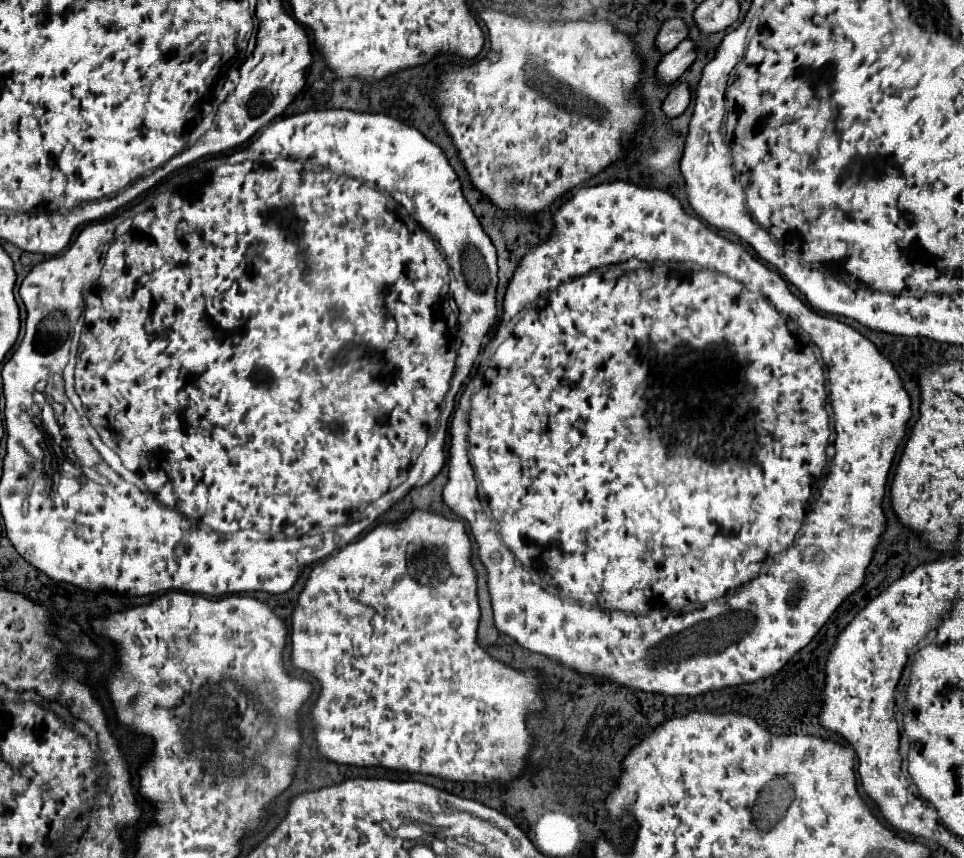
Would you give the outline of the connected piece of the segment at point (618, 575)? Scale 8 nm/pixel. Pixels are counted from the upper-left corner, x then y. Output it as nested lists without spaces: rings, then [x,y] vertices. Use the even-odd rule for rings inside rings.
[[[611,182],[611,184],[599,184],[599,186],[585,186],[585,188],[579,188],[579,190],[577,190],[577,192],[575,192],[575,194],[573,194],[573,198],[571,198],[571,200],[569,200],[569,202],[565,202],[565,204],[563,204],[563,206],[561,206],[561,208],[559,208],[559,210],[557,210],[557,212],[555,212],[555,216],[553,216],[553,220],[555,220],[555,230],[553,230],[553,234],[551,234],[551,238],[549,238],[549,240],[547,240],[547,242],[543,242],[543,244],[539,244],[539,246],[537,246],[537,248],[533,248],[533,250],[531,250],[531,252],[529,252],[529,254],[525,254],[525,258],[523,258],[523,260],[521,260],[521,264],[519,264],[519,266],[517,266],[517,270],[515,270],[515,276],[513,276],[513,280],[511,280],[511,282],[509,282],[509,288],[507,288],[507,294],[505,294],[505,302],[503,302],[503,308],[504,308],[504,314],[503,314],[503,317],[502,317],[502,321],[511,321],[511,320],[512,320],[512,319],[513,319],[513,318],[514,318],[514,317],[516,317],[516,316],[519,316],[519,314],[521,314],[521,312],[523,312],[523,308],[525,308],[525,306],[527,306],[527,308],[525,308],[525,312],[523,312],[523,316],[521,316],[521,320],[519,320],[519,322],[517,322],[517,326],[515,326],[515,330],[513,330],[513,334],[511,334],[511,336],[509,336],[509,338],[507,338],[507,340],[505,340],[505,342],[503,342],[503,344],[501,344],[501,346],[499,346],[499,348],[497,348],[497,352],[495,352],[495,354],[493,354],[493,358],[491,358],[491,364],[489,364],[489,368],[487,368],[487,372],[485,372],[485,384],[483,384],[483,386],[481,386],[481,382],[469,382],[469,386],[467,386],[467,388],[465,388],[465,392],[463,392],[463,396],[461,396],[461,400],[459,400],[459,408],[457,408],[457,410],[455,410],[455,414],[453,414],[453,420],[451,420],[451,448],[449,448],[449,454],[451,454],[451,458],[449,458],[449,482],[447,482],[447,486],[445,486],[445,490],[443,490],[443,500],[445,500],[445,504],[447,504],[447,506],[449,506],[449,508],[451,508],[451,510],[453,510],[453,512],[455,512],[455,514],[457,514],[457,516],[461,516],[461,518],[465,518],[465,520],[467,520],[467,522],[469,522],[469,526],[471,526],[471,534],[473,534],[473,536],[475,536],[475,540],[477,540],[477,544],[479,544],[479,556],[481,556],[481,560],[483,560],[483,564],[485,564],[485,568],[487,568],[487,584],[489,584],[489,592],[491,592],[491,602],[493,602],[493,616],[495,616],[495,626],[497,626],[497,628],[499,628],[499,632],[503,632],[503,634],[507,634],[507,636],[511,636],[511,638],[515,638],[515,640],[517,640],[517,642],[519,642],[519,644],[521,644],[521,646],[523,646],[523,648],[527,648],[527,650],[531,650],[531,652],[537,652],[537,654],[545,654],[545,656],[549,656],[549,658],[553,658],[553,660],[559,660],[559,662],[561,662],[561,664],[563,664],[563,666],[569,666],[569,668],[573,668],[573,670],[577,670],[577,672],[581,672],[581,674],[593,674],[593,676],[605,676],[605,678],[611,678],[611,680],[613,680],[613,682],[617,682],[617,684],[623,684],[623,686],[629,686],[629,688],[635,688],[635,690],[643,690],[643,692],[661,692],[661,694],[671,694],[671,696],[697,696],[697,694],[705,694],[705,692],[709,692],[709,690],[719,690],[719,688],[725,688],[725,686],[739,686],[739,684],[745,684],[745,682],[755,682],[755,680],[759,680],[759,678],[765,678],[765,676],[769,676],[769,674],[775,674],[775,672],[779,672],[779,670],[781,670],[781,668],[783,668],[783,666],[785,666],[785,664],[787,664],[787,660],[789,660],[789,658],[791,658],[791,656],[793,656],[793,654],[795,654],[795,652],[797,652],[797,650],[801,650],[801,648],[803,648],[803,646],[807,646],[807,644],[809,644],[809,642],[811,642],[811,638],[813,638],[813,636],[815,636],[815,634],[817,634],[817,632],[819,632],[819,628],[821,628],[821,626],[823,626],[823,624],[825,624],[825,622],[827,622],[827,618],[829,618],[829,616],[831,616],[831,614],[833,614],[833,612],[835,612],[835,608],[837,608],[837,606],[839,606],[839,604],[841,604],[841,602],[843,602],[843,600],[845,600],[845,598],[847,598],[847,596],[849,596],[849,594],[851,594],[851,592],[855,592],[855,590],[857,590],[857,588],[859,588],[859,586],[861,586],[861,584],[863,584],[863,578],[865,578],[865,570],[867,570],[867,566],[869,566],[869,562],[871,562],[871,556],[873,556],[873,550],[875,550],[875,546],[877,546],[877,544],[879,544],[879,536],[881,536],[881,532],[883,532],[883,530],[885,530],[885,516],[883,516],[883,510],[881,510],[881,500],[883,500],[883,494],[885,494],[885,484],[887,484],[887,474],[889,474],[889,468],[891,468],[891,464],[893,464],[893,456],[895,456],[895,450],[897,450],[897,444],[899,444],[899,440],[901,440],[901,438],[903,438],[903,434],[905,434],[905,424],[907,424],[907,420],[909,420],[909,418],[911,418],[911,402],[909,402],[909,396],[907,396],[907,392],[905,392],[905,388],[903,388],[903,384],[901,384],[901,380],[899,380],[899,374],[897,374],[897,372],[895,372],[895,368],[893,368],[893,364],[891,364],[891,362],[889,362],[889,360],[887,360],[887,358],[885,358],[885,356],[881,356],[881,354],[879,354],[879,352],[877,352],[877,348],[875,348],[875,346],[873,346],[873,344],[871,344],[871,342],[869,342],[869,340],[867,340],[867,338],[865,338],[865,336],[861,336],[861,334],[859,334],[859,332],[857,332],[857,330],[853,330],[853,328],[851,328],[851,326],[847,326],[847,324],[843,324],[843,322],[839,322],[839,320],[837,320],[837,318],[831,318],[831,316],[823,316],[823,314],[817,314],[817,312],[813,312],[813,310],[809,310],[809,308],[807,308],[807,306],[805,306],[805,304],[803,304],[803,302],[801,302],[801,300],[799,300],[799,298],[797,298],[797,296],[793,296],[793,294],[791,294],[791,292],[789,292],[789,288],[787,288],[787,282],[785,282],[785,280],[783,280],[783,278],[781,278],[781,274],[779,274],[779,272],[777,272],[777,270],[771,270],[771,268],[767,268],[767,266],[763,266],[763,262],[761,262],[761,260],[759,260],[759,258],[755,258],[755,256],[753,256],[753,254],[751,254],[751,252],[749,252],[749,250],[747,250],[747,248],[745,248],[745,246],[743,246],[743,244],[739,244],[739,242],[729,242],[729,240],[725,240],[725,238],[723,238],[723,236],[719,236],[719,234],[717,234],[717,232],[711,232],[711,228],[709,228],[709,226],[707,226],[707,224],[705,224],[705,222],[701,222],[701,220],[699,220],[699,218],[695,218],[695,216],[691,216],[691,214],[687,214],[687,212],[685,212],[685,210],[683,210],[683,206],[681,206],[681,204],[679,204],[679,200],[677,200],[677,198],[673,198],[673,196],[671,196],[671,194],[667,194],[667,192],[665,192],[665,190],[655,190],[655,188],[639,188],[639,186],[635,186],[635,184],[629,184],[629,182]],[[832,414],[835,414],[835,416],[833,416],[833,417],[832,417],[832,418],[833,418],[833,426],[835,426],[835,433],[834,433],[834,435],[835,435],[835,454],[833,454],[833,458],[831,458],[831,462],[829,462],[829,466],[827,466],[827,470],[825,470],[825,474],[823,474],[823,468],[825,468],[825,464],[827,464],[827,454],[825,454],[825,446],[827,446],[827,444],[829,444],[829,443],[830,443],[830,435],[831,435],[831,433],[832,433],[832,432],[831,432],[831,429],[830,429],[830,427],[829,427],[829,422],[830,422],[830,415],[832,415]],[[821,476],[823,476],[823,486],[821,486],[821,490],[819,490],[819,498],[817,498],[817,500],[815,500],[815,502],[813,502],[813,504],[811,504],[811,500],[813,500],[813,496],[815,496],[815,486],[817,486],[817,482],[819,482],[819,478],[821,478]],[[775,544],[779,544],[779,552],[783,552],[783,550],[785,550],[785,548],[787,548],[787,550],[785,550],[785,552],[783,552],[783,554],[777,554],[777,556],[775,556],[775,558],[773,558],[773,560],[767,560],[767,558],[771,558],[771,556],[773,556],[773,554],[775,554]]]

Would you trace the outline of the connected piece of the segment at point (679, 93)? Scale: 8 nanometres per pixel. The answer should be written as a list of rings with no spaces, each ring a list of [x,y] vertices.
[[[681,82],[679,86],[671,88],[671,92],[667,94],[665,98],[665,104],[663,104],[663,110],[667,116],[675,118],[679,114],[683,114],[683,110],[689,106],[691,102],[691,92],[689,92],[689,84],[687,82]]]

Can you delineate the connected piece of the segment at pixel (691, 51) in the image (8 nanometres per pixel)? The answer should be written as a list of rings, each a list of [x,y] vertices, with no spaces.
[[[683,40],[675,50],[663,56],[657,66],[657,76],[663,84],[673,84],[693,62],[695,62],[695,44],[693,40]]]

